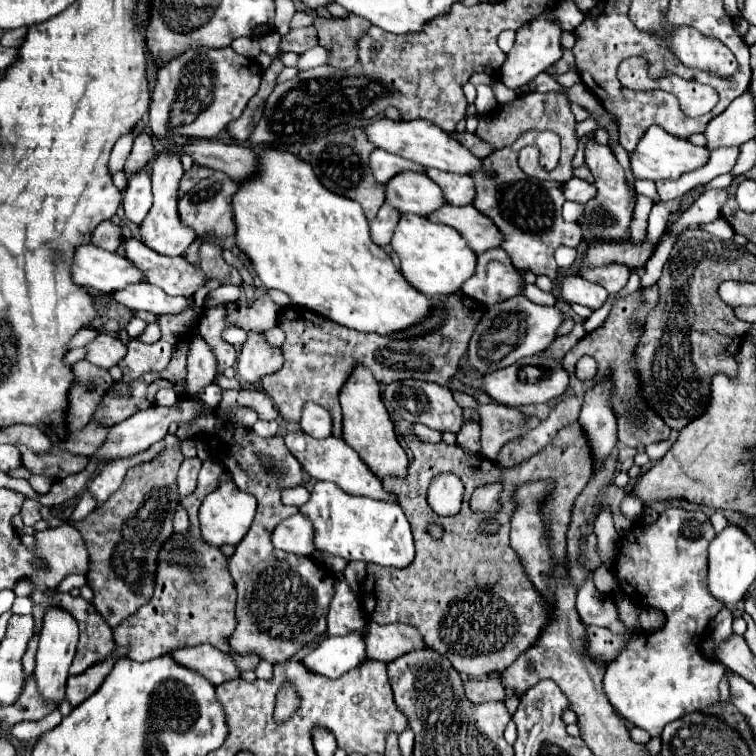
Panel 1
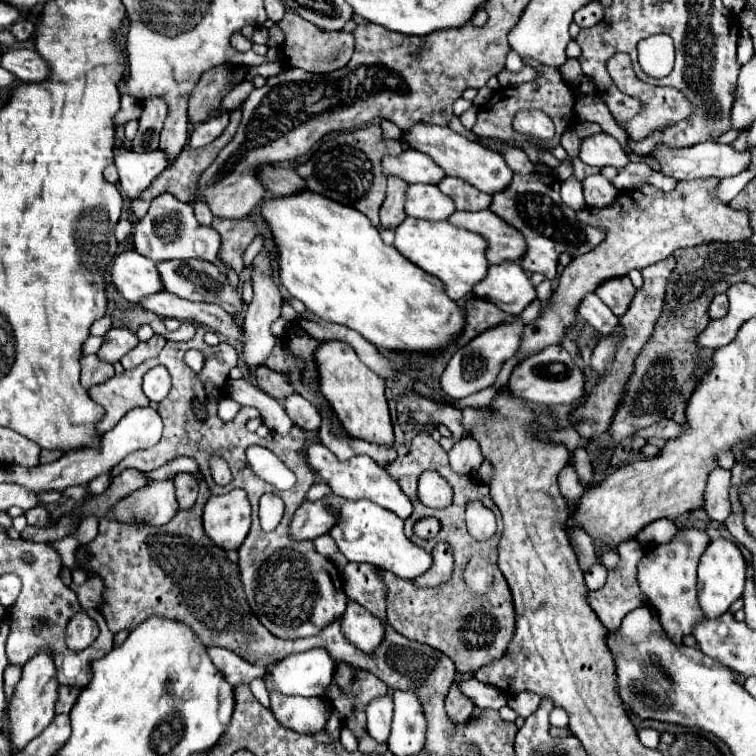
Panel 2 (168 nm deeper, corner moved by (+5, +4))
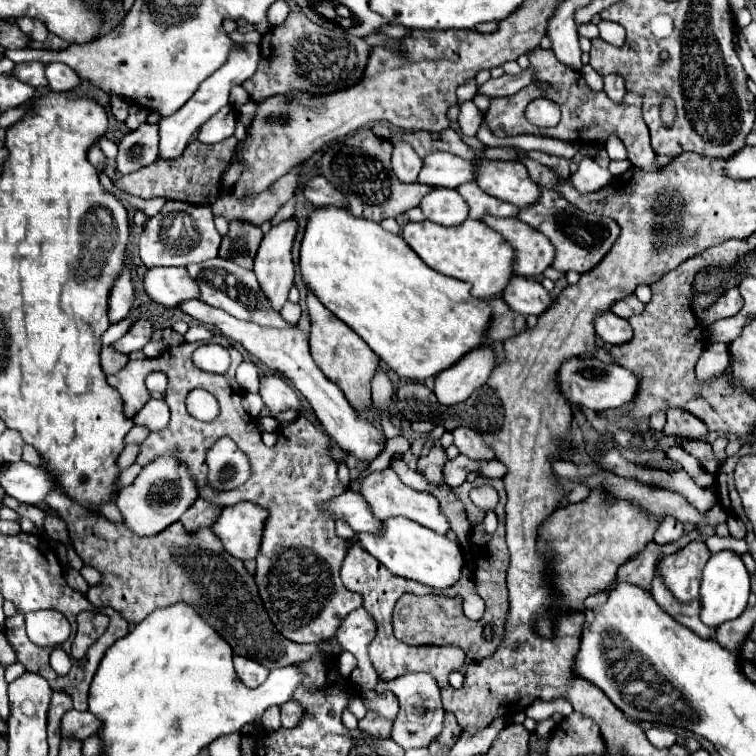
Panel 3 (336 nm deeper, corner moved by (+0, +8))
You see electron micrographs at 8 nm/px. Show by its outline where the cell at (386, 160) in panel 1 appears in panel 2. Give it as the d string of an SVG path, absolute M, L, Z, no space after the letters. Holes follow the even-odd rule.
M403 150L399 156L385 158L385 174L397 174L409 184L439 184L447 174L431 156L417 150Z

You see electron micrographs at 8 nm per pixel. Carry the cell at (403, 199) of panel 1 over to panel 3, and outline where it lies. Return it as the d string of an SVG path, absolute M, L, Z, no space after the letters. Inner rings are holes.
M432 188L420 202L424 216L442 226L458 226L468 218L468 204L450 188Z

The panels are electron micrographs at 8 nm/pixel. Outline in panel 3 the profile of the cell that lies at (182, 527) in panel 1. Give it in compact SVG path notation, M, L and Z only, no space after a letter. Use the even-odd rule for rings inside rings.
M160 456L148 466L142 468L142 472L136 476L132 486L122 488L118 492L116 506L120 508L124 516L124 524L138 536L154 536L162 532L172 522L180 520L184 510L198 498L196 484L186 472L184 464L176 462L174 458Z

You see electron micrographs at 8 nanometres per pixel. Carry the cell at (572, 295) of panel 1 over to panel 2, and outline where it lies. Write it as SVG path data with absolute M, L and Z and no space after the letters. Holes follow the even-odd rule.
M589 294L589 298L585 298L585 302L581 302L579 316L589 326L593 326L599 336L609 336L615 330L615 326L619 324L619 318L597 298L597 294Z

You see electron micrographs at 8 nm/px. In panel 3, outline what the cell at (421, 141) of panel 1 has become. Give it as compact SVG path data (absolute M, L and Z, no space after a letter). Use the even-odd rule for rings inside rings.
M472 158L472 162L474 180L486 194L518 208L538 200L540 188L532 182L522 162L488 162L486 158Z

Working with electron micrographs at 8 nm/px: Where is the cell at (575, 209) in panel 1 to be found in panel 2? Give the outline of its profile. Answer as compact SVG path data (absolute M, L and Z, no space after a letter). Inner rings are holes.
M567 178L561 182L561 198L563 202L573 208L575 212L585 208L585 198L583 198L583 184L577 178Z

